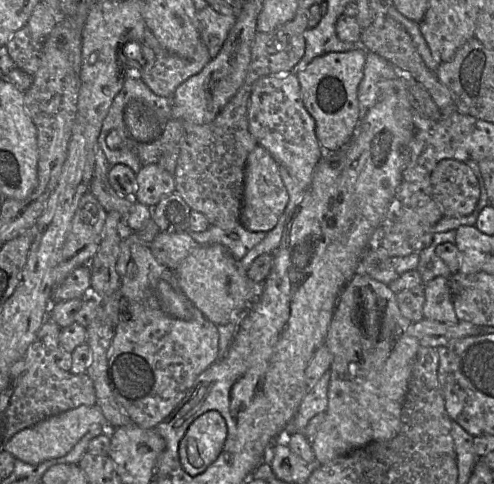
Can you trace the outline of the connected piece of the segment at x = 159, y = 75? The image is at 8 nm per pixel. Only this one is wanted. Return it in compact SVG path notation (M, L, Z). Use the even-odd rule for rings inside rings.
M147 27L144 42L154 50L156 61L150 69L143 68L141 79L155 94L162 97L171 98L179 85L198 74L212 59L202 40L193 59L184 59L167 51Z

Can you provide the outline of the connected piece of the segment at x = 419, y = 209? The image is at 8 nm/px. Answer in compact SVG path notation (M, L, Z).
M425 192L414 193L409 199L402 202L394 198L389 205L386 220L382 224L384 237L381 246L390 257L419 253L431 245L435 234L434 226L442 217L436 202Z

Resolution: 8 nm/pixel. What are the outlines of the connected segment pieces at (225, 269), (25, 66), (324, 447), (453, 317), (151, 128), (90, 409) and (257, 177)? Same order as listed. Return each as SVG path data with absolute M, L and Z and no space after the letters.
M216 243L197 246L182 261L175 273L184 294L215 325L239 323L257 298L261 286L251 281L247 273L239 269L238 261L225 246Z
M28 25L14 33L6 48L16 67L31 75L38 71L43 58L44 42L32 38Z
M357 272L344 287L325 341L333 355L328 408L316 435L309 439L316 465L373 441L393 439L400 432L412 365L421 346L408 332L411 323L402 315L396 294L368 274Z
M437 276L425 283L424 319L456 324L458 319L451 299L449 278Z
M137 100L130 101L125 107L124 123L131 137L139 143L151 142L163 131L154 112Z
M96 404L93 406L79 406L48 417L32 427L21 430L8 441L4 450L12 454L16 459L31 465L38 465L46 460L68 454L85 434L95 426L105 427L106 431L110 429Z
M257 145L248 155L244 170L244 191L240 214L241 225L252 232L272 230L287 203L288 193L281 179L279 165L264 147Z

